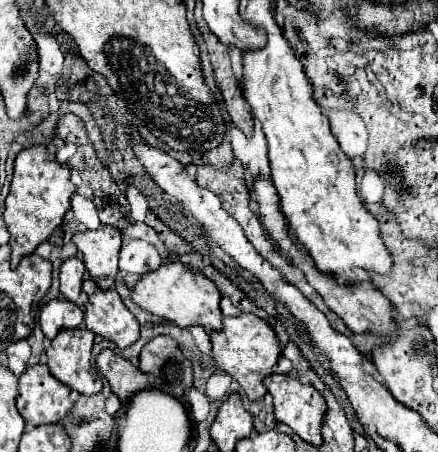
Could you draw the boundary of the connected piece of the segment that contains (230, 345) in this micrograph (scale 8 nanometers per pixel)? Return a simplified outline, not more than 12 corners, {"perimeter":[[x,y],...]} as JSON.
{"perimeter":[[252,313],[212,331],[216,365],[250,401],[282,355],[272,327]]}

